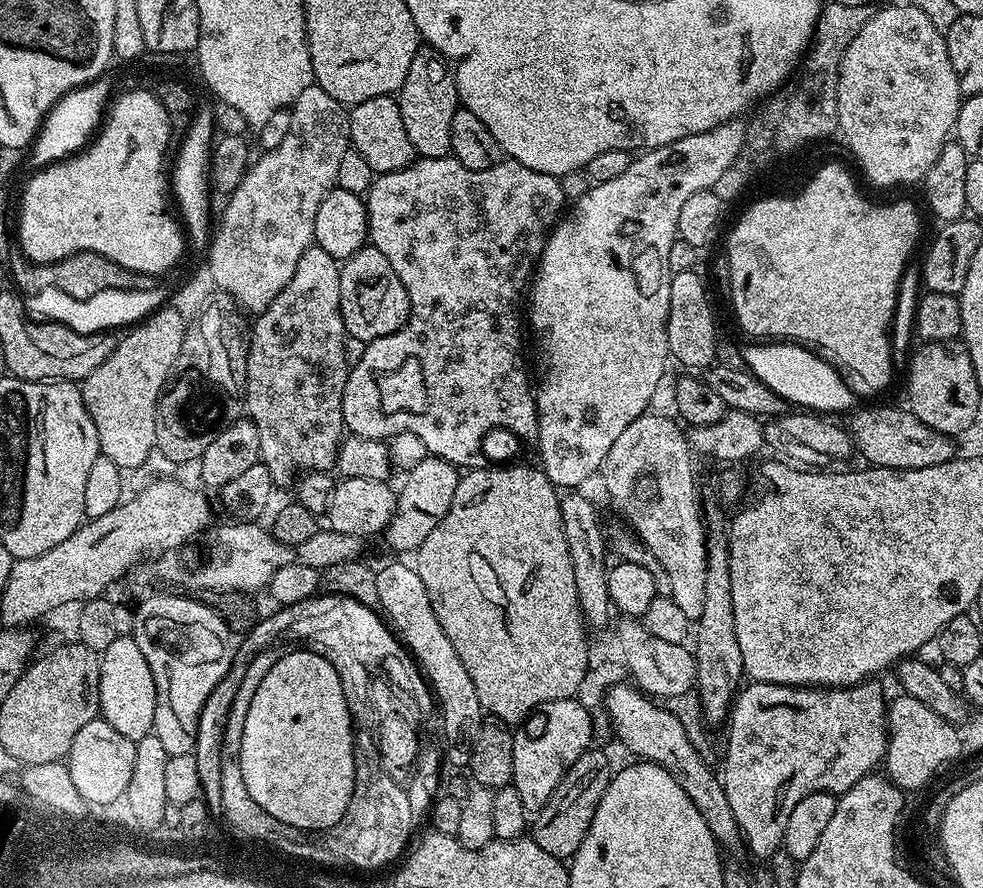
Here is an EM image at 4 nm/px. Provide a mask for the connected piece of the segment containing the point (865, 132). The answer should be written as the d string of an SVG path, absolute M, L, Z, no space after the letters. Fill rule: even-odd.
M904 2L904 4L892 4L889 8L877 7L874 18L870 18L870 22L862 26L862 31L854 38L854 42L846 46L846 54L842 54L838 74L838 122L840 123L838 132L841 137L844 135L844 144L852 151L852 156L856 159L857 166L864 171L865 178L876 188L896 188L899 184L919 185L930 170L930 166L938 162L938 154L942 152L944 145L949 143L950 137L956 131L962 93L958 86L958 74L954 74L954 66L950 66L950 54L946 50L944 38L945 33L938 31L934 22L930 22L930 18L926 18L926 14L918 10L918 6Z

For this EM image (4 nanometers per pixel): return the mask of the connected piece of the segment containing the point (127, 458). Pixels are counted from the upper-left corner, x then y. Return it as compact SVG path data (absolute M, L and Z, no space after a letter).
M175 307L159 308L147 320L129 327L117 339L114 354L79 385L98 434L100 455L110 458L121 470L146 463L156 448L156 406L172 374L178 350L182 350L185 331L186 320Z

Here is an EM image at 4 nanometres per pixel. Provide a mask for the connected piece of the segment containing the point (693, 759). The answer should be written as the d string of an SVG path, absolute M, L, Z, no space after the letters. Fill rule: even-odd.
M631 683L628 684L611 685L604 699L604 710L607 710L621 742L636 755L633 757L662 766L662 770L672 775L674 782L678 782L678 786L686 790L690 802L698 806L698 814L706 818L706 826L710 826L717 844L725 849L741 847L742 837L736 827L734 810L730 810L730 801L726 798L723 779L717 773L716 776L712 773L709 761L700 755L690 738L686 738L686 730L682 730L679 715L663 708L660 705L663 703L657 702Z

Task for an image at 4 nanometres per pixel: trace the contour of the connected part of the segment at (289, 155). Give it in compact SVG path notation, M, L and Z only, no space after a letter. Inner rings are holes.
M314 82L292 103L290 109L290 134L282 138L279 146L267 149L263 154L251 161L248 173L242 178L233 192L227 197L224 209L219 209L214 231L206 249L206 265L211 271L215 287L234 297L237 305L245 313L259 314L264 312L278 298L278 294L294 278L294 270L298 270L298 258L306 254L306 250L314 244L314 218L318 214L318 206L322 206L322 198L336 187L338 165L342 154L350 147L348 134L348 112L345 105L338 103L326 90L322 90Z

